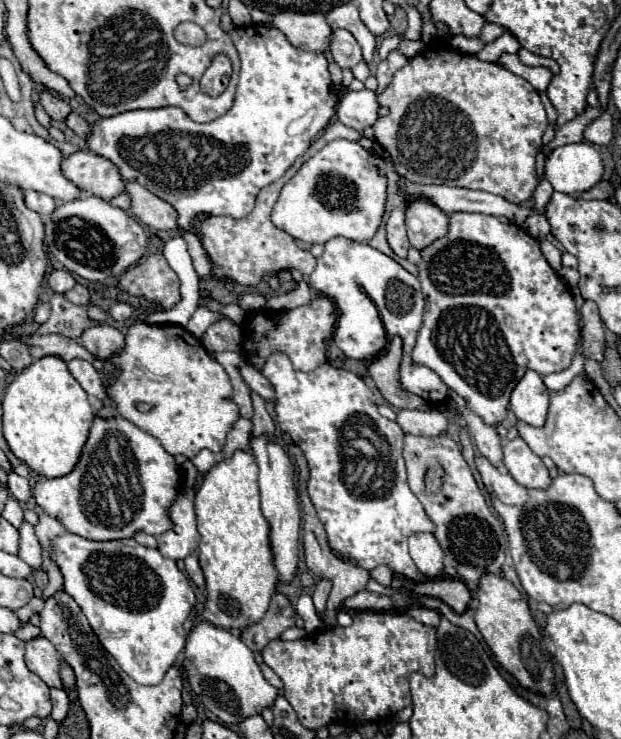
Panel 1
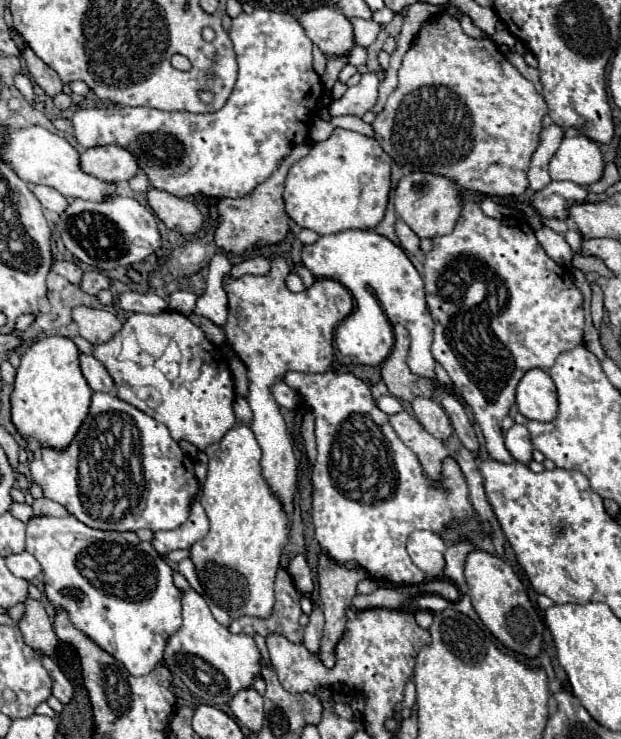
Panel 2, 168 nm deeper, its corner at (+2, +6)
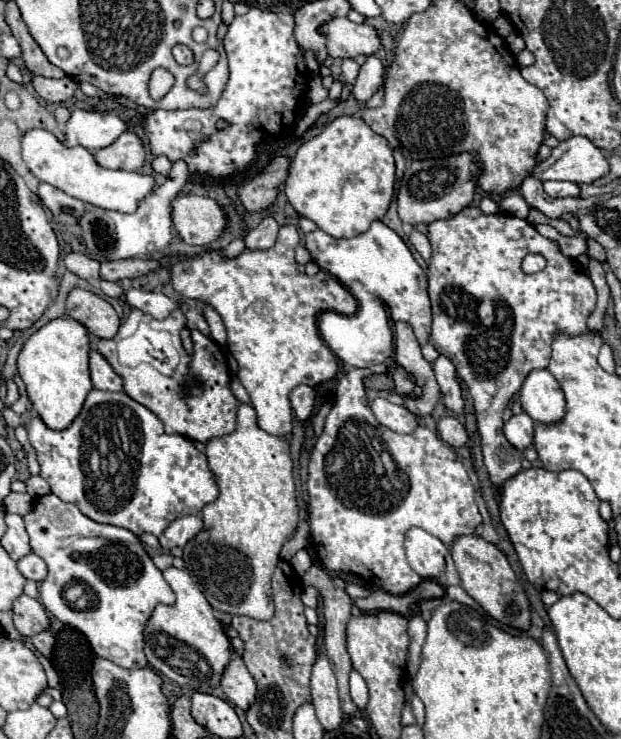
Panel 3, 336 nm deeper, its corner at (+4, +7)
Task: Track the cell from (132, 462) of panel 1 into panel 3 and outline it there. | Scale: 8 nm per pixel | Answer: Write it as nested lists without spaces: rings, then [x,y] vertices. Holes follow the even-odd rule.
[[[92,389],[80,415],[64,431],[52,431],[40,417],[34,417],[28,427],[28,439],[36,449],[42,469],[40,475],[48,481],[56,497],[74,503],[92,521],[124,527],[134,535],[152,533],[158,537],[166,525],[178,517],[200,515],[204,505],[218,497],[218,485],[208,469],[206,455],[200,453],[190,439],[164,433],[162,421],[122,391],[108,393]]]

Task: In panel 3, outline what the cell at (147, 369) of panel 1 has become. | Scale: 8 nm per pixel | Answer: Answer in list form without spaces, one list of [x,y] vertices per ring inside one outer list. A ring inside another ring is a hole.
[[[132,309],[130,317],[124,321],[124,325],[120,327],[118,335],[114,339],[100,339],[96,343],[98,353],[112,365],[112,369],[122,377],[124,381],[124,393],[128,397],[132,397],[134,401],[138,401],[140,405],[146,405],[146,409],[154,409],[154,413],[158,413],[158,419],[164,423],[166,433],[178,433],[182,437],[188,437],[192,441],[200,441],[206,443],[214,437],[222,437],[234,431],[236,425],[236,409],[238,409],[238,401],[234,399],[232,391],[230,391],[230,373],[228,373],[228,365],[226,365],[226,357],[222,353],[222,349],[208,339],[206,335],[202,335],[198,329],[192,329],[192,343],[194,343],[194,355],[188,357],[182,341],[180,341],[180,331],[186,327],[186,317],[180,309],[172,311],[166,319],[158,321],[138,309]],[[144,321],[148,323],[152,329],[162,329],[168,331],[172,335],[172,343],[176,347],[176,351],[180,353],[180,365],[174,371],[174,375],[166,377],[162,373],[158,373],[152,365],[138,365],[138,367],[128,367],[118,363],[116,357],[116,343],[120,337],[128,337],[134,333],[134,329],[138,327],[138,323]]]

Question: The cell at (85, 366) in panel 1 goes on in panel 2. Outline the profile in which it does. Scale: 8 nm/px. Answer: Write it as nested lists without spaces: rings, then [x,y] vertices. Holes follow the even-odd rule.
[[[80,354],[80,368],[82,368],[82,374],[84,374],[88,386],[94,392],[112,392],[114,390],[112,376],[108,374],[108,370],[94,356]]]

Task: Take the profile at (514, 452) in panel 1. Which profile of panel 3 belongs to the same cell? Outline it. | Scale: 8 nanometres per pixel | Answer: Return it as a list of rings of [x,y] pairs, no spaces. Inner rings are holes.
[[[514,415],[508,423],[504,423],[504,435],[506,439],[516,447],[516,449],[526,449],[528,445],[532,445],[534,439],[534,421],[526,415]]]

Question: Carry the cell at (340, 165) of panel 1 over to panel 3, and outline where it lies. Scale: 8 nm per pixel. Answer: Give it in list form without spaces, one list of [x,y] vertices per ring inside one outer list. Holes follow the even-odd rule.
[[[338,117],[324,127],[320,135],[306,139],[294,155],[290,175],[286,179],[288,203],[300,217],[306,217],[332,237],[356,237],[364,233],[372,221],[386,215],[394,195],[394,157],[388,141],[378,137],[360,117]]]

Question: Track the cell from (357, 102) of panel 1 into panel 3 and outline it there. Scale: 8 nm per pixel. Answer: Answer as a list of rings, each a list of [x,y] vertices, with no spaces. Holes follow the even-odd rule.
[[[370,55],[366,59],[366,63],[360,67],[358,79],[354,83],[354,91],[352,97],[360,103],[366,103],[376,91],[378,87],[384,83],[384,67],[380,63],[380,59],[376,59],[374,55]]]

